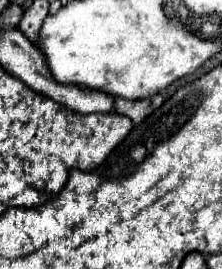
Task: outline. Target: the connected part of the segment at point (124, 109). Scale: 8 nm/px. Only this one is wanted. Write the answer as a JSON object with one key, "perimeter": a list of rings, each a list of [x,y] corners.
{"perimeter":[[[156,94],[154,98],[146,98],[146,102],[126,102],[126,98],[116,98],[116,112],[122,116],[128,116],[134,124],[140,124],[152,110],[160,108],[164,102],[164,98],[160,94]]]}

